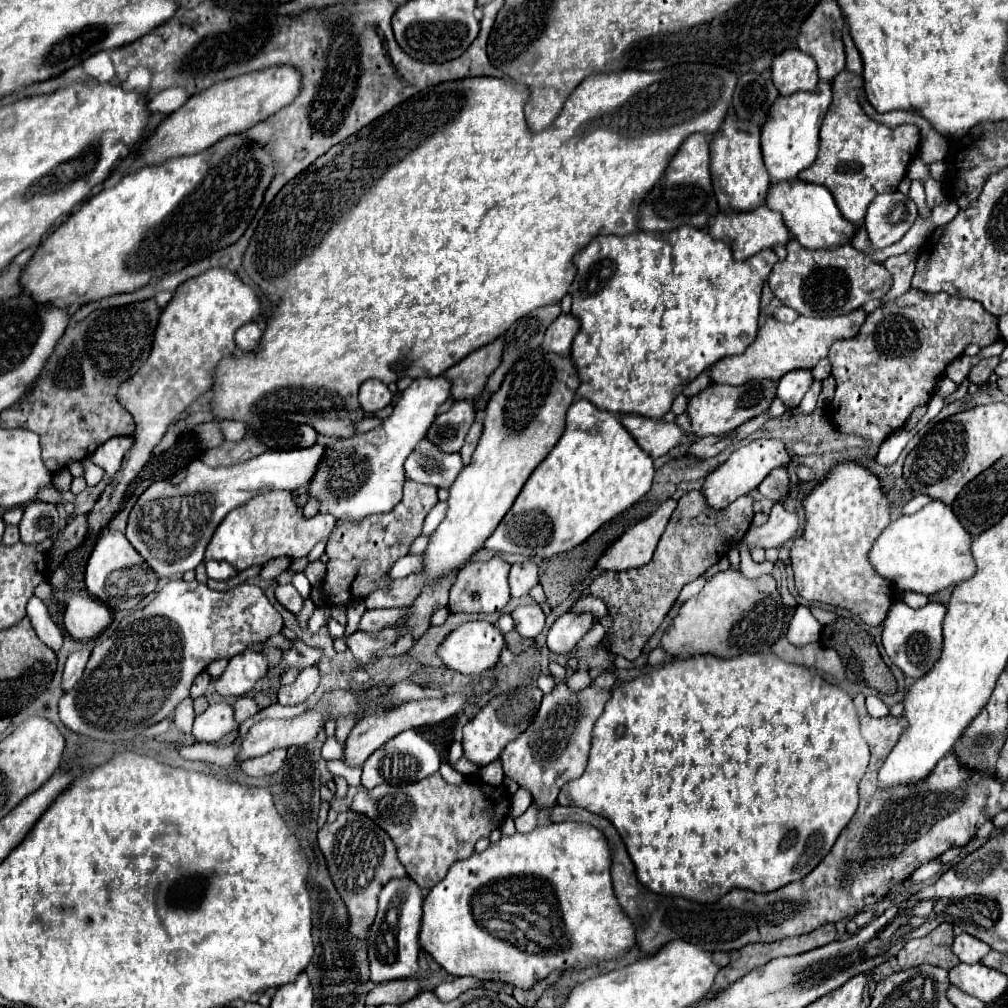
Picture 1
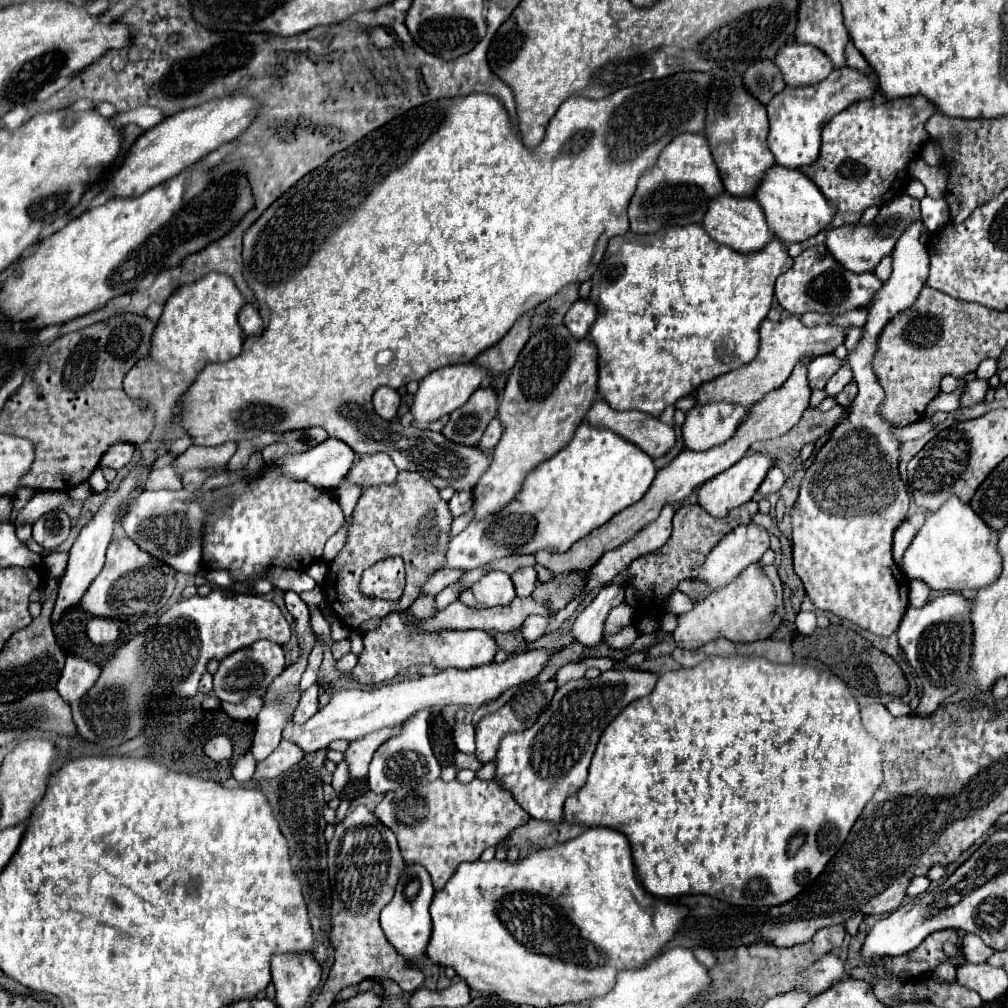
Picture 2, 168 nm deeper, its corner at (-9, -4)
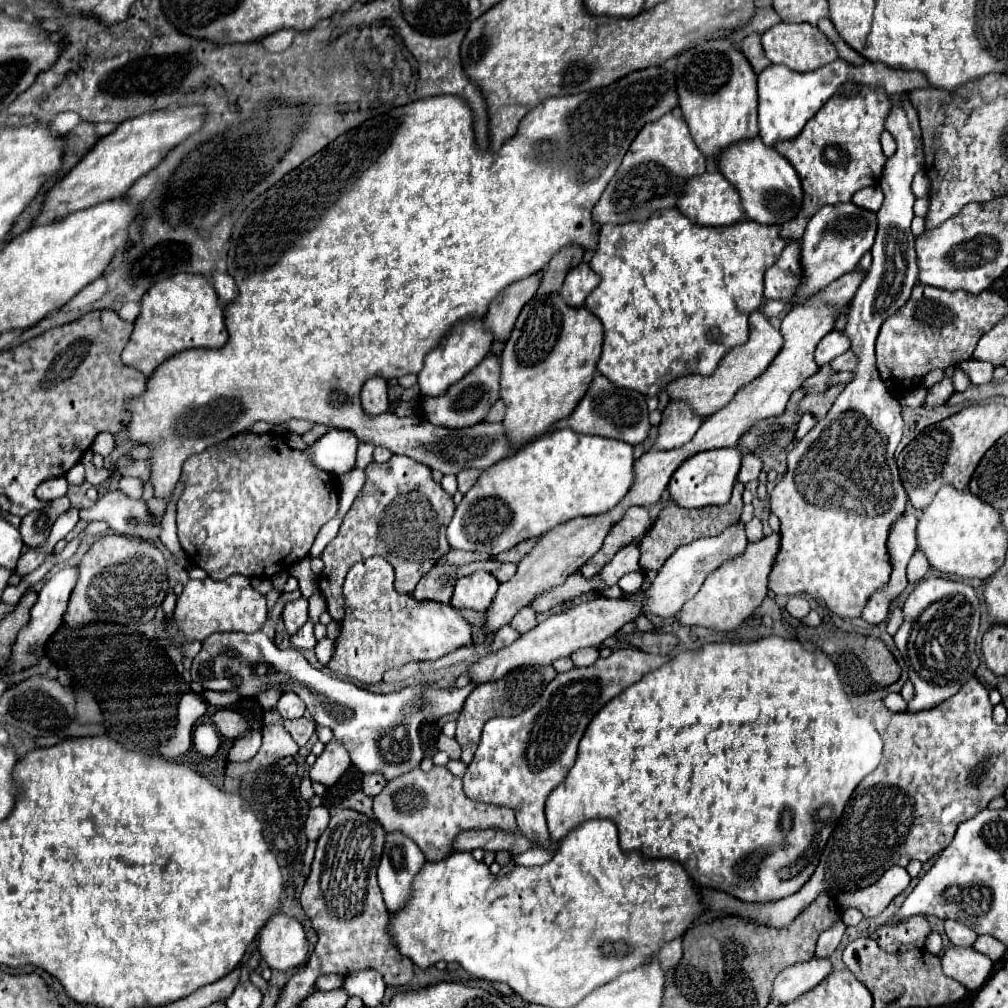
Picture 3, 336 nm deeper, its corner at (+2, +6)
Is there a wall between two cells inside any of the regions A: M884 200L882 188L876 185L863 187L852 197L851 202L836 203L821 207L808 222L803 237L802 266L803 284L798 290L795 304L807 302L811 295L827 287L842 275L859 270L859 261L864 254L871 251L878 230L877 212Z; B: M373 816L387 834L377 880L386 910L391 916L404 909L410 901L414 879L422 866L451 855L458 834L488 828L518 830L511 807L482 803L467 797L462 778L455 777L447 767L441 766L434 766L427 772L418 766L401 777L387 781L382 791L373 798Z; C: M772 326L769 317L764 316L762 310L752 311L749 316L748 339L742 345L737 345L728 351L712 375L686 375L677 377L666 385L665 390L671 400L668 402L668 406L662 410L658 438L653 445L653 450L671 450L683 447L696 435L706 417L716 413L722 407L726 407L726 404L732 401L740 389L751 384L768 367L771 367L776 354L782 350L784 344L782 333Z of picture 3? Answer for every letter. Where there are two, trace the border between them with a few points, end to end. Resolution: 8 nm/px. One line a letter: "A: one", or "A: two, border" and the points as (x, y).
A: two, border (850, 202), (863, 208), (876, 212)
B: two, border (387, 834), (396, 831), (405, 834), (421, 850), (423, 857), (427, 861)
C: two, border (671, 400), (680, 399), (686, 401), (695, 412), (704, 418)

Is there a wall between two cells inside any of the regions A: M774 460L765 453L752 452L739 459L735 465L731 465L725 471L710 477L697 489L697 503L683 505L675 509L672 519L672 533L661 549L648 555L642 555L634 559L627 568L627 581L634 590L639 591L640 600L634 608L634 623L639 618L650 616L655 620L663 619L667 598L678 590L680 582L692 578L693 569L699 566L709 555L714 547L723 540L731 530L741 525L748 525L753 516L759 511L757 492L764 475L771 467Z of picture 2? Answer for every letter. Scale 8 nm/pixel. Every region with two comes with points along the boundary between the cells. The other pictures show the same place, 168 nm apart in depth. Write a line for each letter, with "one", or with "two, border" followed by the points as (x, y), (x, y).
A: two, border (754, 499), (747, 500), (736, 506), (722, 517), (708, 514), (696, 503)

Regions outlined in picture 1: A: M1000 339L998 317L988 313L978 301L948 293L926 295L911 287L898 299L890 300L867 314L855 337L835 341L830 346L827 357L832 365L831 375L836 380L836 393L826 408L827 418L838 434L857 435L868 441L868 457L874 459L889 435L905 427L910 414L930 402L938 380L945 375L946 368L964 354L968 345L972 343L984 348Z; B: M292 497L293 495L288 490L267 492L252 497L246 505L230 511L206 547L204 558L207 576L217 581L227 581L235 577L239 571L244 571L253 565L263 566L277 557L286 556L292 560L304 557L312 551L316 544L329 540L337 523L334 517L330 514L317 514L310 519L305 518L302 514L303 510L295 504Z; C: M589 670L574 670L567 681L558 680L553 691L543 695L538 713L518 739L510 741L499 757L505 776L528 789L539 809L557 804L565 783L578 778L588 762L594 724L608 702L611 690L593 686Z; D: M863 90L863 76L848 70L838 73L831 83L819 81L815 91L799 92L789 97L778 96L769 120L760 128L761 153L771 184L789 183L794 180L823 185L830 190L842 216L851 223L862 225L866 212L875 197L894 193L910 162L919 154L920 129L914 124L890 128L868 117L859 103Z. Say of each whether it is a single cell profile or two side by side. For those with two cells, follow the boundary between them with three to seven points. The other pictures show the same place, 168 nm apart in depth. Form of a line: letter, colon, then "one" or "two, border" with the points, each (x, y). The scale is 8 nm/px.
A: one
B: two, border (205, 561), (211, 559), (225, 560), (236, 572)
C: two, border (565, 681), (575, 692), (591, 684)
D: two, border (831, 83), (831, 100), (819, 126), (818, 152), (813, 161), (797, 176), (799, 179)

